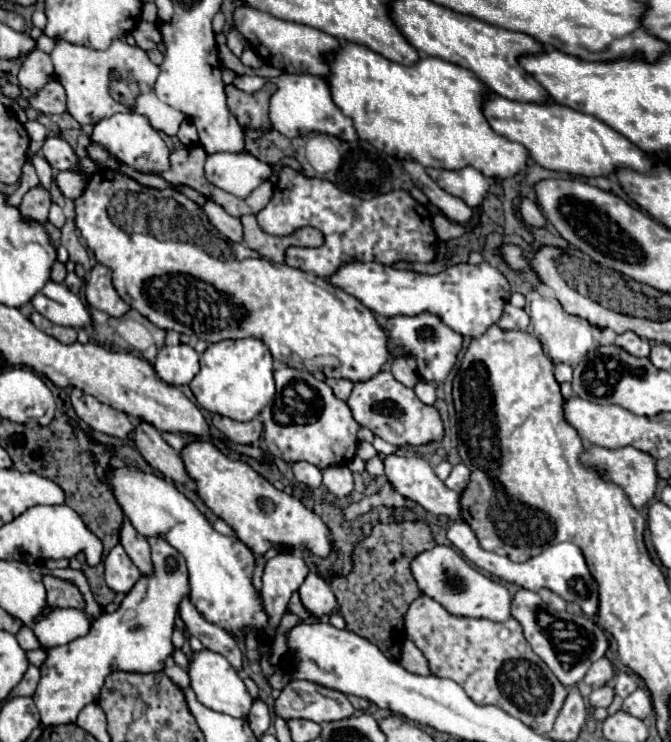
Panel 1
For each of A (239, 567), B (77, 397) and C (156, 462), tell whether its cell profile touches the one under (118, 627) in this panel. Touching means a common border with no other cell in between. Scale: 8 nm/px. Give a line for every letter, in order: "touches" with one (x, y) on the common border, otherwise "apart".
A: touches (179, 553)
B: apart
C: apart

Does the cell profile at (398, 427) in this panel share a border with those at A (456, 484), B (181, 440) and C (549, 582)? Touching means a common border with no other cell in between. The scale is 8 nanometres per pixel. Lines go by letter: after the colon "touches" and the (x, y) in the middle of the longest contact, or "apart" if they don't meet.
A: apart
B: apart
C: apart

